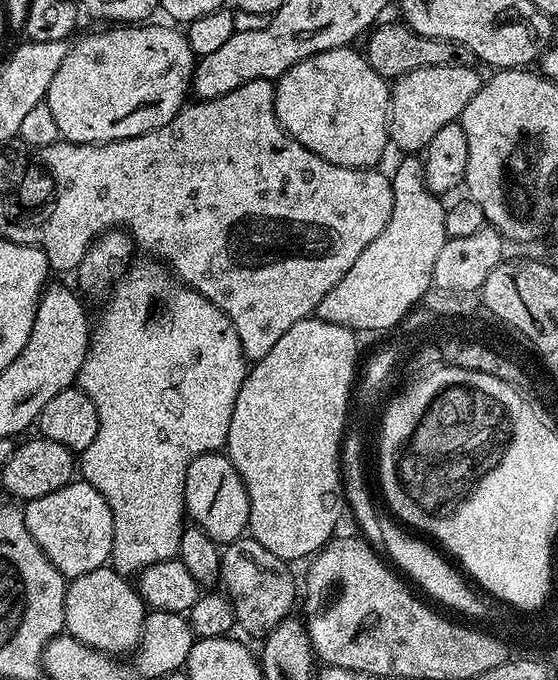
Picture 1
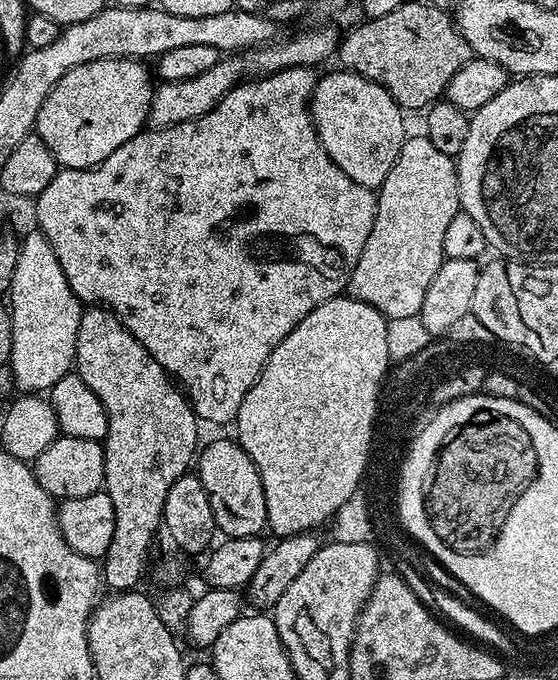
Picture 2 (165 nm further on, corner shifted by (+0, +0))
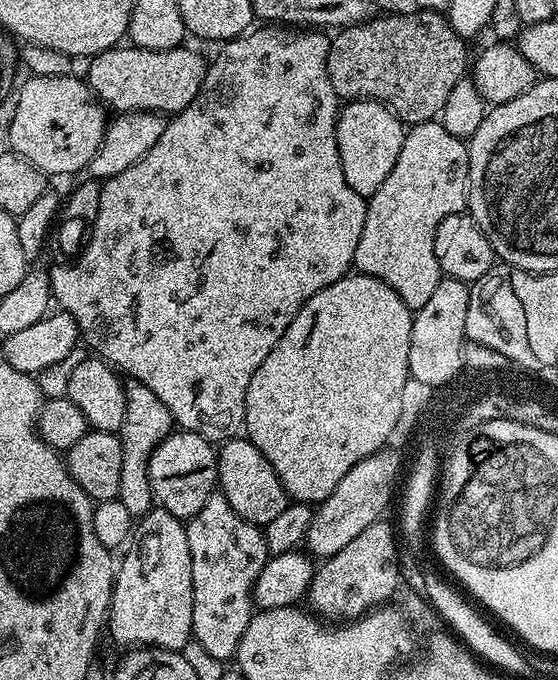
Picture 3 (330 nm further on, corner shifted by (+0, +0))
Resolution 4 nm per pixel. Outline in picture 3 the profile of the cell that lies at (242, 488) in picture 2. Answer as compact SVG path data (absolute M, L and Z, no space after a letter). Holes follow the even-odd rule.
M246 438L226 440L219 445L216 458L216 479L218 491L226 498L230 510L238 514L246 522L257 526L267 526L286 510L290 497L282 486L278 474L274 474L274 466L266 462L262 450L254 446Z

